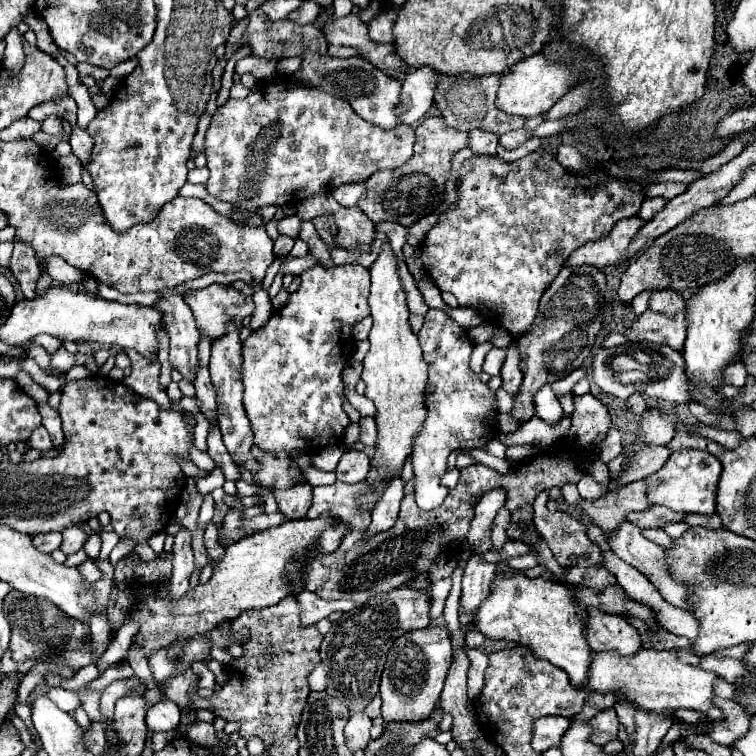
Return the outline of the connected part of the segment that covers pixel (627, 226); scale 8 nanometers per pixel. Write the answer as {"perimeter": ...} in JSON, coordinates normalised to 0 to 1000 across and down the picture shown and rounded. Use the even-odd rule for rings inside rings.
{"perimeter":[[[847,286],[820,291],[799,317],[778,320],[778,323],[767,325],[767,331],[759,331],[751,341],[751,349],[754,352],[783,349],[783,352],[791,352],[791,354],[820,349],[831,339],[833,317],[844,310],[844,304],[852,296],[854,294]]]}

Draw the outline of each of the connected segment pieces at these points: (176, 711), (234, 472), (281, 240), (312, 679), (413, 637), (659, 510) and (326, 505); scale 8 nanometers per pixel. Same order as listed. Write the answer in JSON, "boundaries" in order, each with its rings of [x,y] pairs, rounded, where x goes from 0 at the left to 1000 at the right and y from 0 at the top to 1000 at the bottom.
{"boundaries":[[[[225,926],[210,927],[209,931],[196,937],[193,960],[196,960],[196,968],[201,971],[225,968],[235,960],[235,955],[238,955],[238,937]]],[[[280,558],[280,566],[275,571],[275,601],[278,601],[278,606],[283,608],[283,614],[294,622],[294,627],[302,635],[315,635],[317,632],[317,622],[312,619],[312,614],[307,611],[299,590],[294,587],[288,558]]],[[[369,311],[369,313],[362,319],[361,335],[365,340],[372,340],[381,337],[389,325],[389,316]]],[[[418,881],[413,892],[407,894],[407,902],[410,902],[410,913],[429,913],[431,910],[431,884]]],[[[563,828],[529,841],[513,862],[511,881],[503,897],[505,950],[508,952],[550,952],[563,950],[577,934],[587,897],[598,873],[595,839],[585,828]]],[[[862,669],[862,675],[847,677],[847,680],[831,680],[833,690],[841,690],[847,698],[878,698],[884,690],[902,690],[905,680],[897,680],[892,675],[884,675],[881,669]]],[[[446,635],[437,643],[421,643],[415,646],[413,669],[405,685],[421,685],[426,677],[437,677],[444,685],[463,690],[463,698],[484,701],[489,693],[489,683],[487,683],[487,675],[474,672],[471,659],[483,652],[485,647],[484,636],[459,640]]]]}

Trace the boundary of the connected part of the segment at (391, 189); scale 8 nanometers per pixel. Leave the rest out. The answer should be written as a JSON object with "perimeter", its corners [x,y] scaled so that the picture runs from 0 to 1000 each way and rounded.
{"perimeter":[[[585,153],[563,156],[550,169],[550,188],[548,188],[548,206],[534,214],[529,222],[519,225],[500,225],[484,241],[484,254],[476,262],[476,278],[487,283],[489,291],[516,291],[532,299],[545,299],[558,286],[566,286],[579,278],[587,267],[587,249],[590,235],[598,222],[598,206],[619,193],[619,177],[603,169],[590,167]]]}

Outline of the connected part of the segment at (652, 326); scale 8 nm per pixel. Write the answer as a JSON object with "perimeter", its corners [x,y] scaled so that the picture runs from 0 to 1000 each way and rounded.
{"perimeter":[[[907,405],[892,415],[892,421],[854,410],[849,418],[841,421],[841,426],[828,437],[828,447],[836,452],[857,450],[868,455],[881,455],[889,463],[902,463],[902,455],[907,450]]]}

